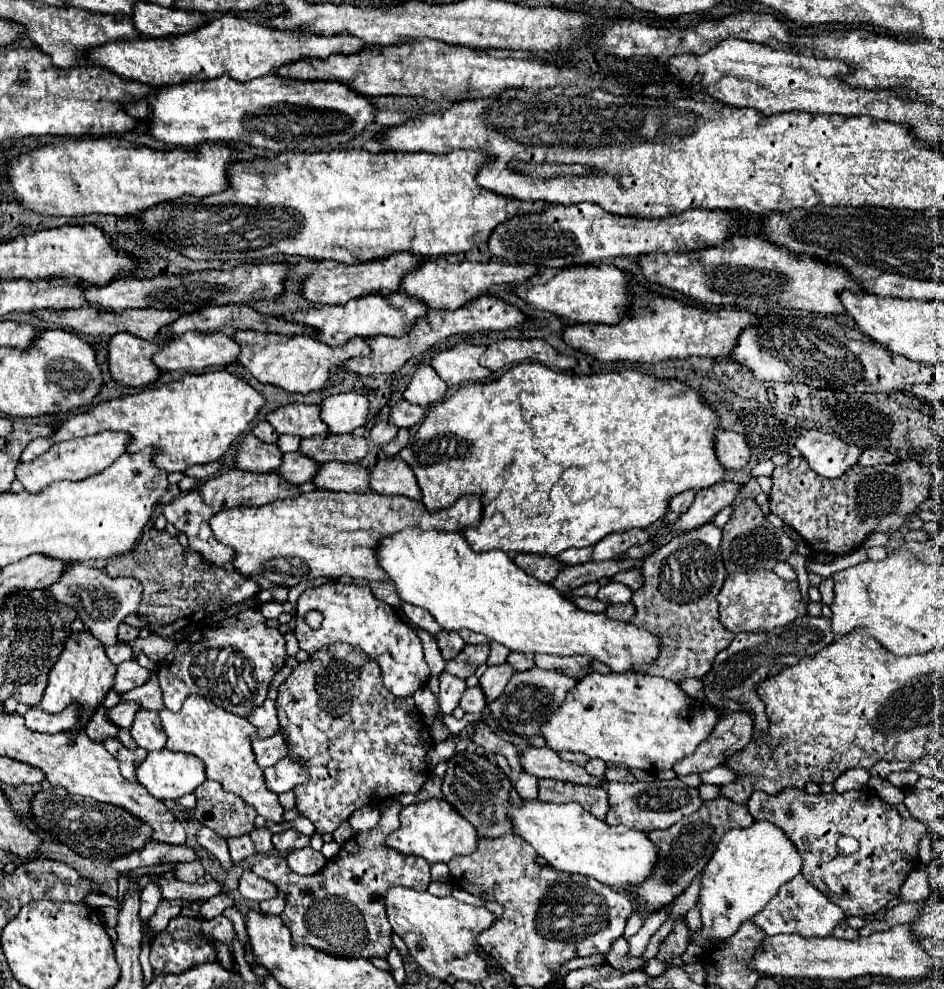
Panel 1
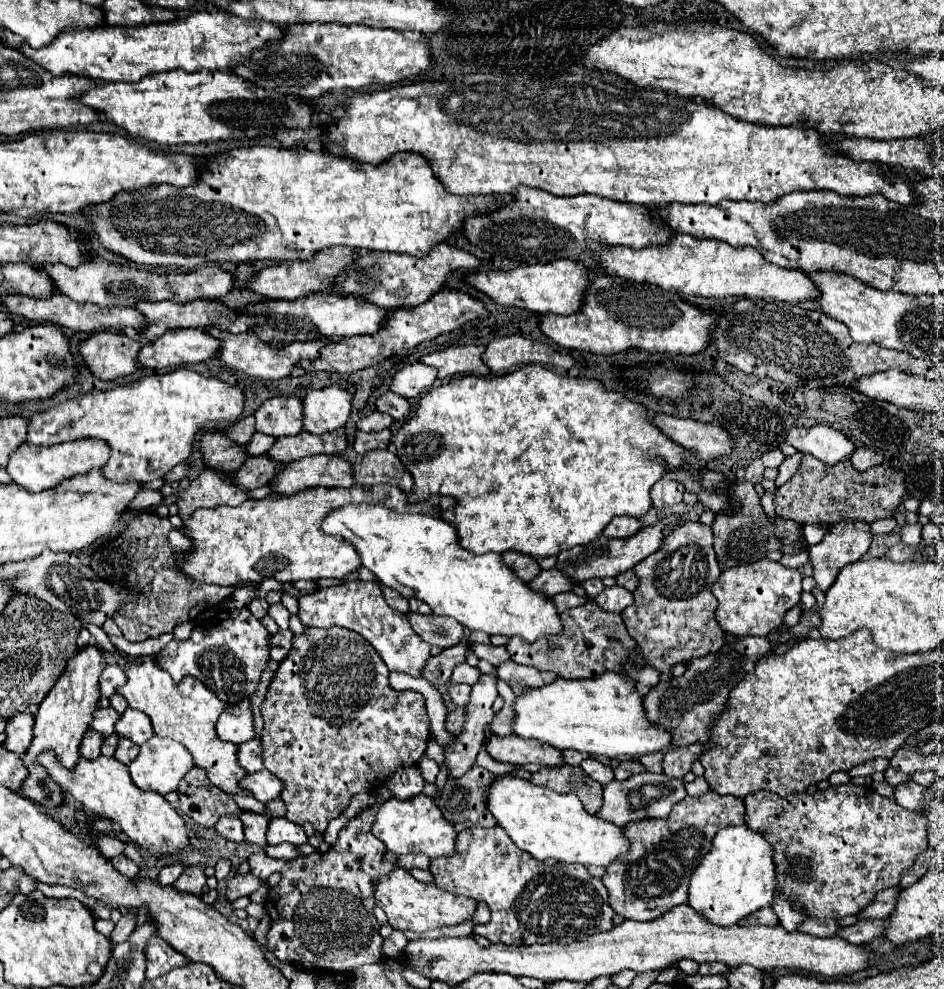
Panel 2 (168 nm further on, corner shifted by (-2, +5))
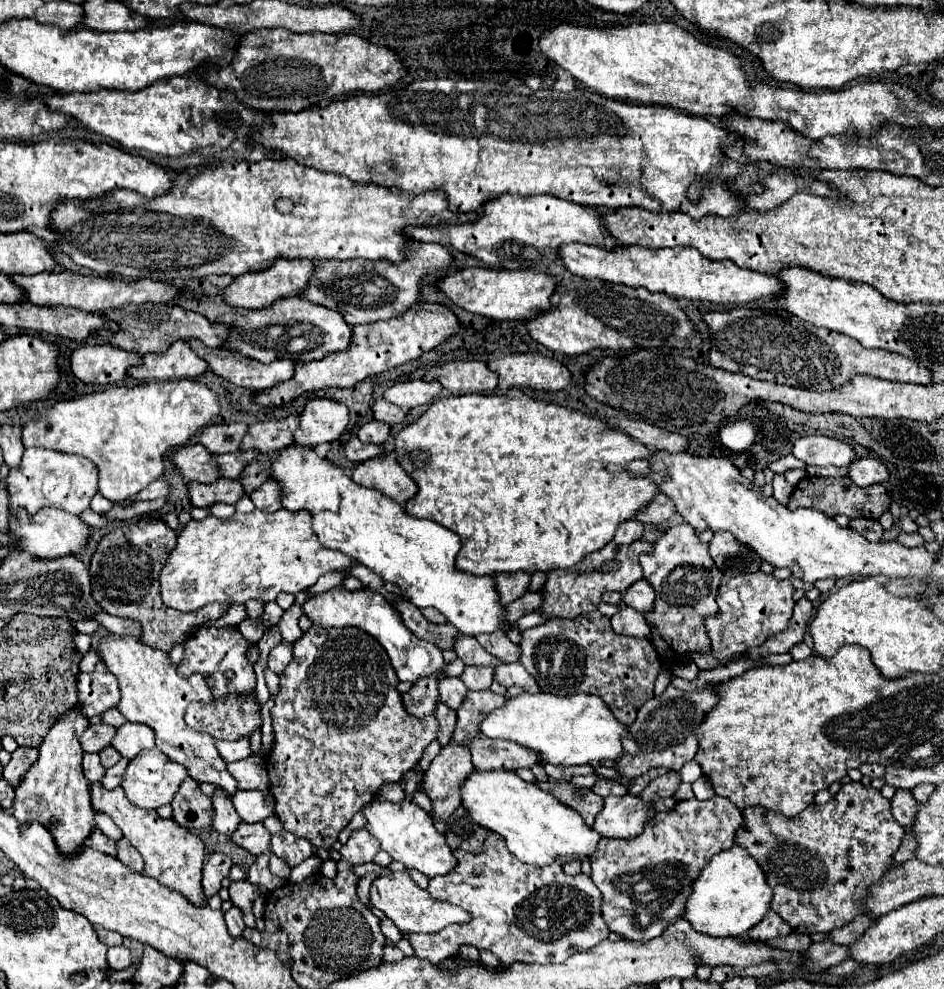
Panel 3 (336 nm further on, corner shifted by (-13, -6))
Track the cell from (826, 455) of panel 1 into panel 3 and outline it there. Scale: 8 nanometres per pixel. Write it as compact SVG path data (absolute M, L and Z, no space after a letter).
M816 435L800 437L794 443L792 453L796 459L804 461L806 465L816 465L816 467L824 465L848 467L856 459L856 453L848 443L834 437L816 437Z

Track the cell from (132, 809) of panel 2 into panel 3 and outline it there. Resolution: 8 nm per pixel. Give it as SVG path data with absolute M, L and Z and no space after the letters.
M94 783L92 789L92 807L96 813L108 815L124 833L124 837L130 841L134 849L140 851L144 859L144 873L168 889L174 889L182 893L190 903L204 905L200 875L202 875L202 863L204 863L204 845L202 841L190 833L186 827L178 825L174 819L162 819L156 811L146 811L136 805L132 805L126 799L126 793L122 787L106 789L102 783Z

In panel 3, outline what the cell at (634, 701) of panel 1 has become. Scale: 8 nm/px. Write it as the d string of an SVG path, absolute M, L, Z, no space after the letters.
M522 693L516 699L506 701L498 711L488 713L480 731L490 739L508 739L534 749L542 755L544 763L564 767L592 761L616 761L624 755L622 739L628 735L628 727L614 717L614 711L598 695L588 693L568 697L552 693Z

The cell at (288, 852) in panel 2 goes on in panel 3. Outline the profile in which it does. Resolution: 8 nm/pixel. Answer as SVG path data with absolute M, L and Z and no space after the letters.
M270 855L270 871L282 879L290 877L290 865L284 859L278 859L276 855Z

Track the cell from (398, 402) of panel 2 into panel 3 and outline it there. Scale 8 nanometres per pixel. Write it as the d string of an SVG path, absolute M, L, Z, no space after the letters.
M378 399L374 403L372 411L374 411L376 421L388 423L388 425L398 425L398 423L404 423L404 419L406 419L406 413L402 409L398 409L394 403L386 401L386 399Z

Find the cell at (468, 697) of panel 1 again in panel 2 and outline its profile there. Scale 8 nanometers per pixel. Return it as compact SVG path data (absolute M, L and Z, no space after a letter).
M449 684L447 690L449 690L451 700L453 700L457 706L465 706L465 704L467 704L469 694L471 694L471 686L469 686L469 684Z

